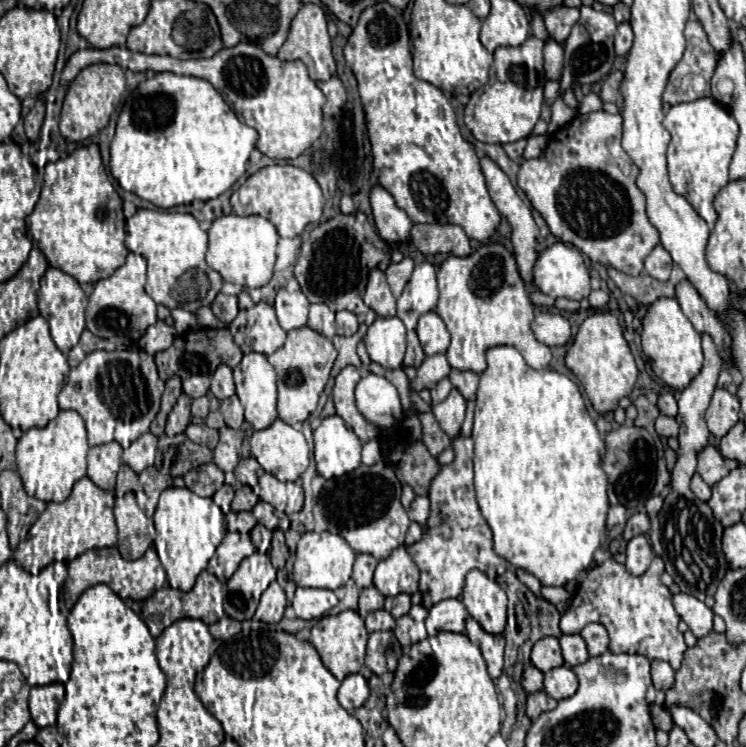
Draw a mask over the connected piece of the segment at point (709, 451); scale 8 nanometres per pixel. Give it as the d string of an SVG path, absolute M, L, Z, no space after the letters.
M706 445L700 453L698 453L698 469L700 477L708 483L714 485L718 483L724 475L728 475L728 469L724 467L724 457L718 453L716 447Z

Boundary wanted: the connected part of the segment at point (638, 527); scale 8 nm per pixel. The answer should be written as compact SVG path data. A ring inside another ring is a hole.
M644 511L634 513L634 515L628 519L626 527L624 527L624 539L626 539L626 541L630 541L634 535L646 535L646 533L648 533L648 529L650 529L648 515L646 515Z

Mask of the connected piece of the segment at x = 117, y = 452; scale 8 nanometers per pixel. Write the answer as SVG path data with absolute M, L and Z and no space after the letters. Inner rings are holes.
M112 441L106 445L90 447L88 451L88 477L104 491L114 491L116 473L122 465L122 447Z

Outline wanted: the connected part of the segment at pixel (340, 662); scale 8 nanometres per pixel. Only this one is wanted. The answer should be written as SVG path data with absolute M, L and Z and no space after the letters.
M342 611L338 615L326 615L322 617L314 627L310 635L310 643L316 647L324 667L338 679L344 681L348 675L358 673L364 665L366 657L366 641L368 641L368 631L364 627L364 621L356 611Z

